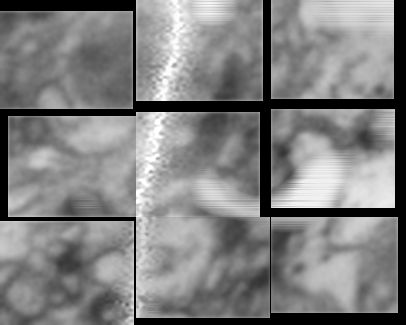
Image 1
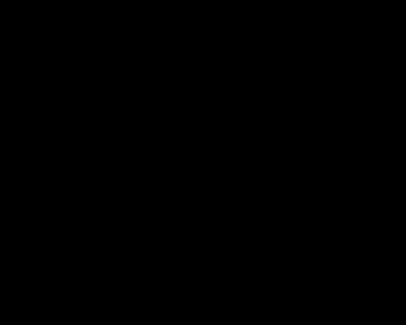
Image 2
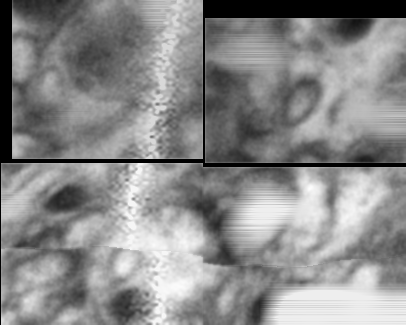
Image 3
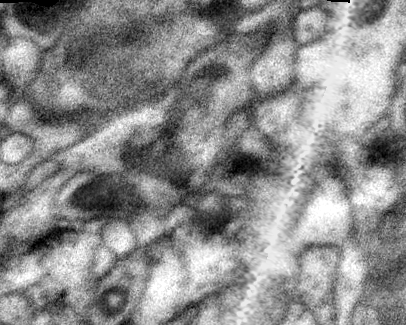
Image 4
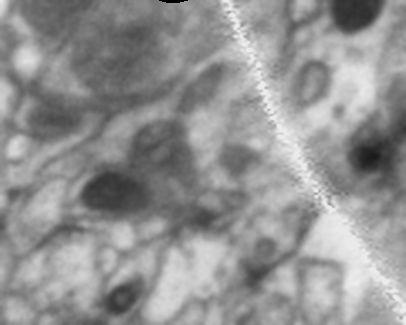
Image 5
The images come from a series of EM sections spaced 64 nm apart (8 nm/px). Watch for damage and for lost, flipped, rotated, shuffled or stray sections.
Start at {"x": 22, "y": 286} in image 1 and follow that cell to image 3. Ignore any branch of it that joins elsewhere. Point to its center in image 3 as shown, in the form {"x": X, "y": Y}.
{"x": 37, "y": 306}

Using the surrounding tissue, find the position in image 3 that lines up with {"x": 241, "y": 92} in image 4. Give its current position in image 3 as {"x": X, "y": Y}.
{"x": 230, "y": 91}

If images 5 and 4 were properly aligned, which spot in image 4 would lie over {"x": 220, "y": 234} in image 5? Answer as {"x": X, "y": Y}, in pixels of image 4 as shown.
{"x": 212, "y": 235}

